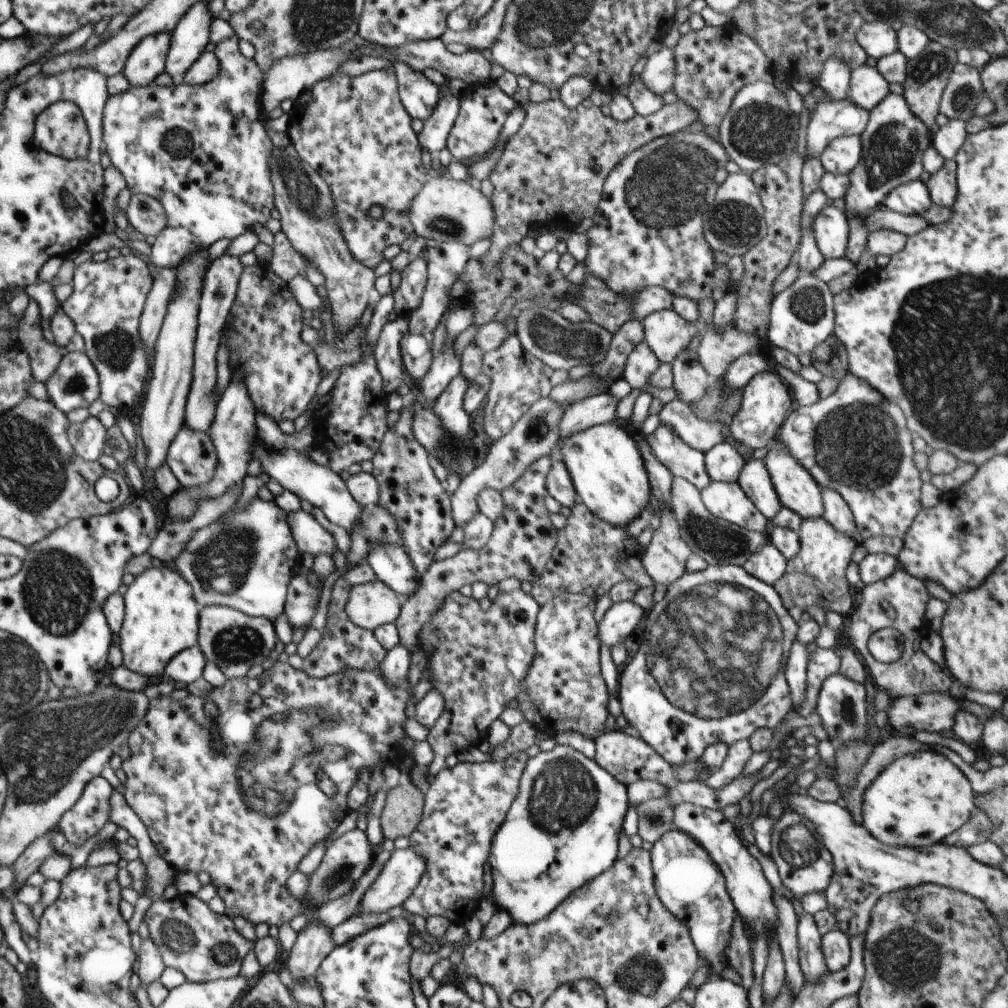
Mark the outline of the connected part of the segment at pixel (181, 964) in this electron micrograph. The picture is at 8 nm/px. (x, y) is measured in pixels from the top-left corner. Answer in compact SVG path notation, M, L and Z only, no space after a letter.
M180 894L174 899L160 897L152 901L146 910L143 921L146 922L150 938L158 947L164 964L167 967L180 970L188 981L193 983L205 983L218 979L235 977L241 971L244 957L255 947L254 941L246 940L237 930L233 920L228 915L214 913L208 903L198 899L198 895Z

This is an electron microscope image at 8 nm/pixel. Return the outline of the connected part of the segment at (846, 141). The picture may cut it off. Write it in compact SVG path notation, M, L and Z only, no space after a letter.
M860 135L836 137L819 156L826 173L846 174L858 166L862 158Z

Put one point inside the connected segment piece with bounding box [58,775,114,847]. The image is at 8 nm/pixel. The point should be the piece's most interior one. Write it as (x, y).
(88, 816)

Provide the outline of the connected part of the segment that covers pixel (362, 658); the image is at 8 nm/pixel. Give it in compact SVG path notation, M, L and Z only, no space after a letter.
M344 576L339 577L332 587L327 623L322 638L312 651L303 658L302 669L308 676L324 678L340 672L346 667L367 671L378 669L386 656L387 650L378 642L373 631L356 626L345 611L352 587L351 582L348 582Z

